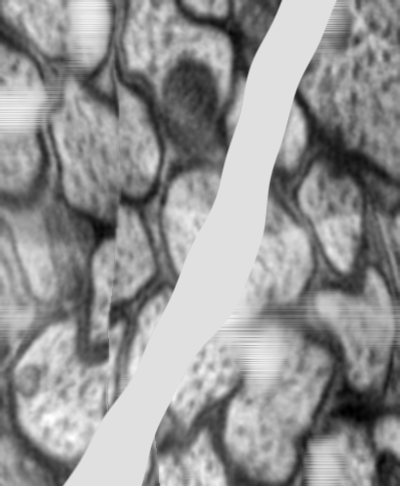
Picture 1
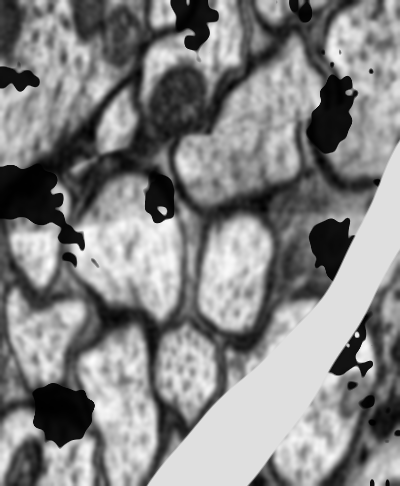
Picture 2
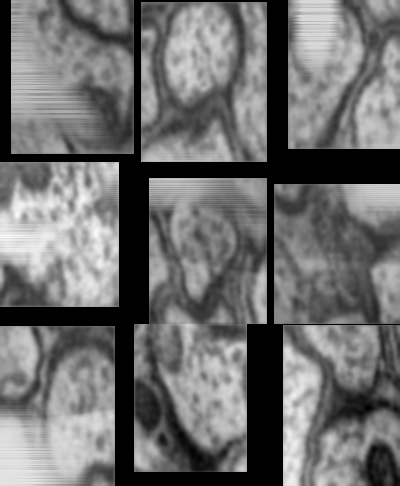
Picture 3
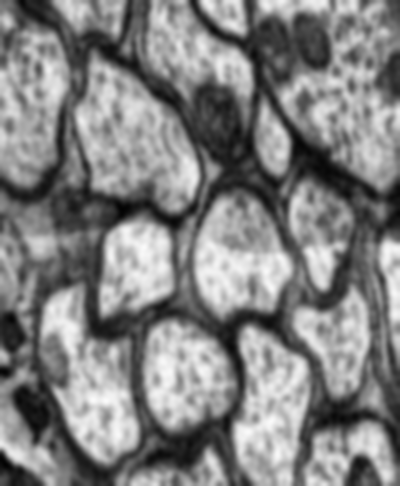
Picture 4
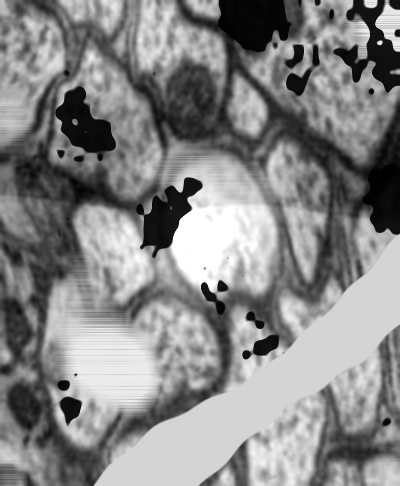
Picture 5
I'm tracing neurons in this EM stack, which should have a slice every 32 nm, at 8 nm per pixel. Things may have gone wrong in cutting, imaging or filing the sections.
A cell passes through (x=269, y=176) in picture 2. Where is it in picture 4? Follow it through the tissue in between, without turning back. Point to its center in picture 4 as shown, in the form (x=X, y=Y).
(x=143, y=152)

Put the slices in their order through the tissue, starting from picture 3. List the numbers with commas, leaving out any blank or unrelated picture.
3, 4, 5, 1, 2

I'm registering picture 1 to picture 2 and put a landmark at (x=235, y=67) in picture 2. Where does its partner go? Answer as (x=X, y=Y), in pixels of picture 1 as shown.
(x=131, y=72)

